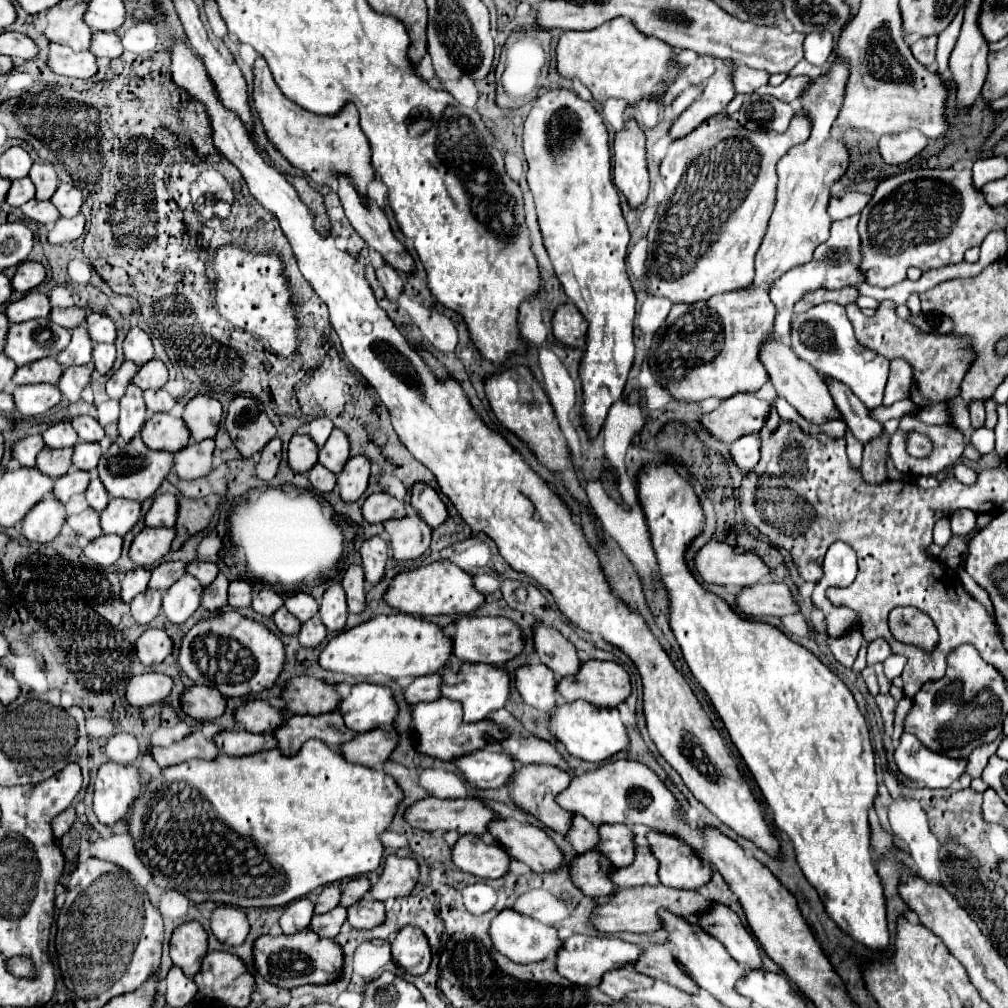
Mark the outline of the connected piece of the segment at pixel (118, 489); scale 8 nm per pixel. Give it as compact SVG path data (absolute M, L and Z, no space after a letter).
M138 436L138 440L134 438L126 446L112 444L98 462L98 474L102 478L102 484L106 486L106 490L110 490L112 496L144 502L150 496L154 496L154 492L160 488L160 484L170 474L172 466L174 466L174 454L172 452L164 452L164 450L154 452L154 450L146 448L142 438Z

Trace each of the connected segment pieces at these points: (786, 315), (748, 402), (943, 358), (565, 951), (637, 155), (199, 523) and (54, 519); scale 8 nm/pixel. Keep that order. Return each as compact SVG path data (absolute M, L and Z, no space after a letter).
M860 214L856 216L850 216L850 218L844 218L844 220L838 220L838 222L832 222L830 226L830 238L826 242L822 242L816 250L814 250L814 258L804 264L804 266L796 266L794 270L786 272L782 278L778 278L778 282L774 282L774 286L770 288L770 298L776 306L776 322L774 322L774 334L778 338L788 338L790 334L790 328L792 328L792 308L794 304L810 290L818 290L818 288L826 288L826 290L840 290L844 286L854 286L854 284L860 284L860 282L866 282L866 276L864 272L860 270L860 262L862 262L862 252L860 252L860 234L858 234L858 218Z
M740 392L724 400L716 410L704 414L702 426L718 440L732 444L740 436L760 432L772 406L772 402L760 400L752 392Z
M884 300L876 310L876 316L866 318L856 304L846 306L848 318L854 322L854 332L862 346L870 346L874 352L884 354L888 360L906 358L914 368L914 386L910 400L916 406L936 404L942 400L952 400L960 392L960 382L970 370L976 354L972 350L972 340L958 334L930 334L912 326L910 322L898 318L896 304Z
M574 934L564 940L562 950L558 952L558 974L562 974L564 978L568 978L570 982L580 984L580 986L598 986L606 972L636 962L640 954L642 954L642 948L628 944L620 938Z
M634 120L626 122L614 140L614 184L626 196L630 208L638 208L648 198L650 178L644 146L644 132Z
M210 494L202 500L178 498L180 502L180 512L178 512L178 522L176 522L178 538L174 538L172 542L172 550L180 550L188 538L202 532L212 522L220 500L222 500L220 494Z
M46 498L34 510L30 510L30 516L22 520L24 536L30 542L52 542L66 522L66 508L56 498Z

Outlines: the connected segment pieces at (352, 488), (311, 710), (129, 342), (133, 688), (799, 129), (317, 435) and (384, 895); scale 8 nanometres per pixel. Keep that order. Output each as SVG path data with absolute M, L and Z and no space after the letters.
M352 456L344 470L338 474L340 496L344 502L356 502L368 488L370 480L370 460L366 456Z
M296 676L282 692L286 710L292 714L324 714L340 704L340 694L332 684L312 676Z
M132 328L124 340L124 356L136 366L144 366L154 358L154 346L150 336L142 328Z
M160 672L140 674L128 682L126 698L132 706L144 708L144 706L152 706L156 702L166 700L172 688L174 688L174 680L166 674L160 674Z
M802 108L796 110L790 128L784 134L746 130L734 116L726 112L706 118L690 134L670 142L660 164L660 176L666 186L666 200L658 208L656 220L648 230L648 260L646 272L650 294L664 296L672 302L698 302L714 294L740 290L754 278L754 256L768 228L770 210L776 190L776 162L794 144L810 138L812 122Z
M322 416L322 418L314 418L312 422L304 424L302 428L298 428L298 434L308 434L310 438L314 438L314 442L318 444L318 448L324 446L324 442L328 440L330 432L332 432L332 420Z
M388 856L380 880L370 888L370 896L382 902L388 898L408 896L418 884L418 872L420 868L414 858Z

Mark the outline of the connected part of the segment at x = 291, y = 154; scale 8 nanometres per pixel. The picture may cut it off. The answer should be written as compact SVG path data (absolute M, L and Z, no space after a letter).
M258 56L254 64L254 104L272 144L296 168L304 170L310 180L318 184L328 184L332 174L346 174L350 176L354 186L358 186L358 192L366 196L366 184L374 180L374 170L370 166L370 146L358 124L356 106L346 106L342 114L336 114L334 118L316 116L308 110L302 110L280 92L262 56Z

